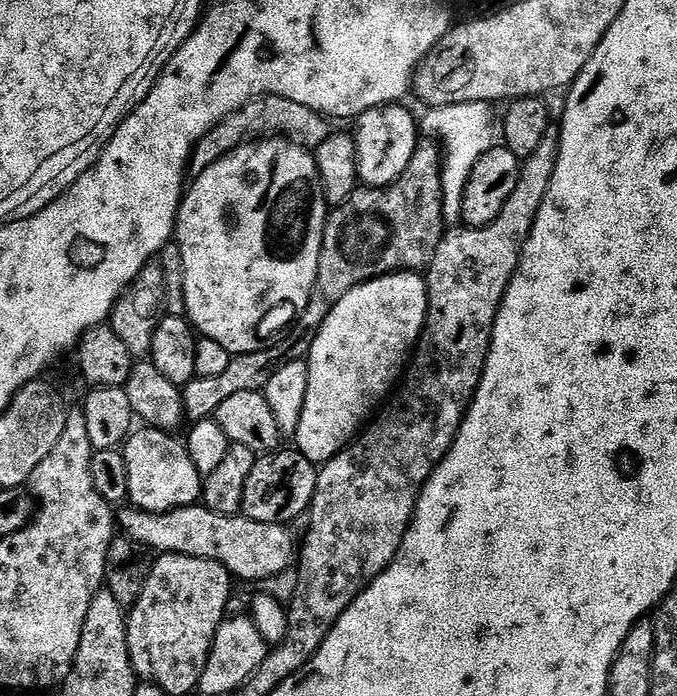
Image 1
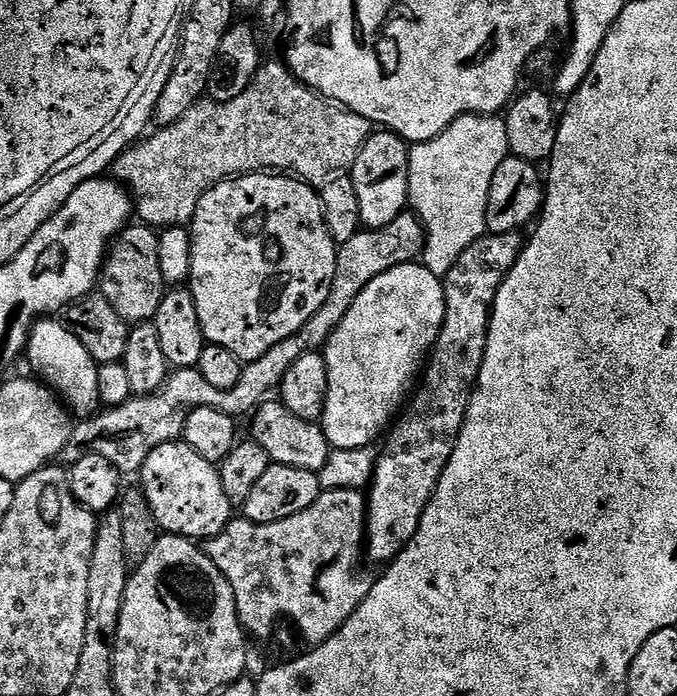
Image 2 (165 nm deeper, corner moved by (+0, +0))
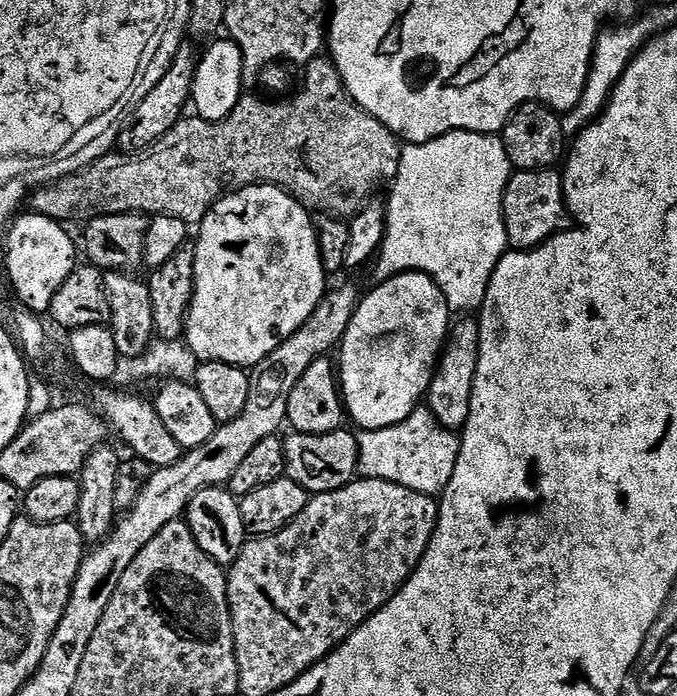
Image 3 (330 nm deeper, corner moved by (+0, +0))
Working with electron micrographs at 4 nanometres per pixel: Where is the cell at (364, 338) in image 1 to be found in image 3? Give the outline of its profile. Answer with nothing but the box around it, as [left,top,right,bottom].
[338,272,450,431]

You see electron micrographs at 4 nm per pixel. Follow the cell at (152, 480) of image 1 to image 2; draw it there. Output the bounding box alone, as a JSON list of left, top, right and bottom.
[138,442,234,538]

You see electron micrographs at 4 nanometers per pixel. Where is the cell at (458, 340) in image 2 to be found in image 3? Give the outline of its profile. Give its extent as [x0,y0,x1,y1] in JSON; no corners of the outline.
[426,318,480,429]

